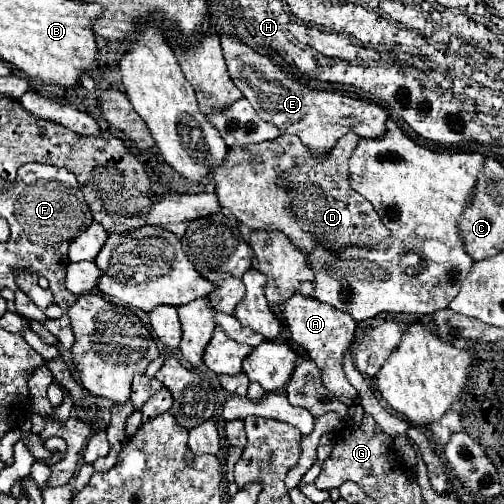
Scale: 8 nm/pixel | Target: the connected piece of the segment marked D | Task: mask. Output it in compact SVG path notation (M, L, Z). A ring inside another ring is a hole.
M345 134L323 162L313 160L311 152L301 144L297 136L277 136L275 140L255 146L231 146L225 164L221 164L217 172L213 172L219 204L227 208L239 222L247 224L253 230L261 226L281 230L301 252L311 252L315 250L315 246L325 246L337 252L337 248L343 248L347 244L363 246L371 242L381 242L389 238L389 230L381 226L381 220L373 206L349 186L347 162L353 148L357 146L357 140L357 134Z

